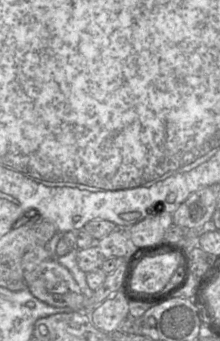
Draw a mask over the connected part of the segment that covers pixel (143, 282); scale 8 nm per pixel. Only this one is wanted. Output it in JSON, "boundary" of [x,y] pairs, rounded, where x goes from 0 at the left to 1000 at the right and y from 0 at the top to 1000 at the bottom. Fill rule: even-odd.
{"boundary":[[[805,745],[659,754],[614,780],[586,821],[600,859],[686,859],[732,850],[764,827],[814,765]]]}

